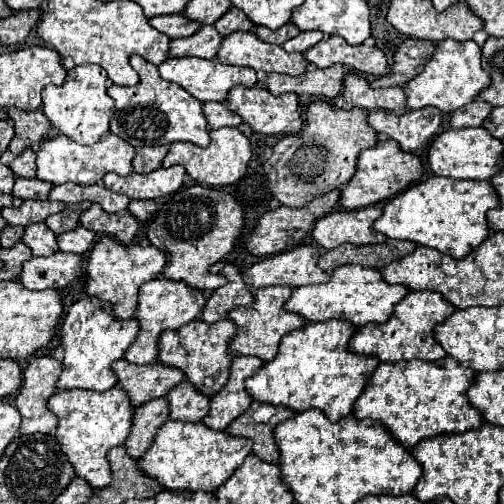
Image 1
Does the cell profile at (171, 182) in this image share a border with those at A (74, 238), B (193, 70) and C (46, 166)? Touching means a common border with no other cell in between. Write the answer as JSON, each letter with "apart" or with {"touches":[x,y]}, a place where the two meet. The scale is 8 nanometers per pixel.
{"A":"apart","B":"apart","C":{"touches":[116,173]}}

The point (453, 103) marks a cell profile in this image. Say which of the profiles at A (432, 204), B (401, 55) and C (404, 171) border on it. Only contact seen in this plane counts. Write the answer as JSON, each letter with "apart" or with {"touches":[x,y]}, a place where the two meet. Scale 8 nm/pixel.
{"A":"apart","B":{"touches":[423,67]},"C":"apart"}

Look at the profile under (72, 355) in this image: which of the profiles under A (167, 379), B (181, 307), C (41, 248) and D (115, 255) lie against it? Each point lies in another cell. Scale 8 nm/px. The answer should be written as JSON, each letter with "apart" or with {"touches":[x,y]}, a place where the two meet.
{"A":{"touches":[114,370]},"B":{"touches":[136,338]},"C":"apart","D":{"touches":[112,305]}}

